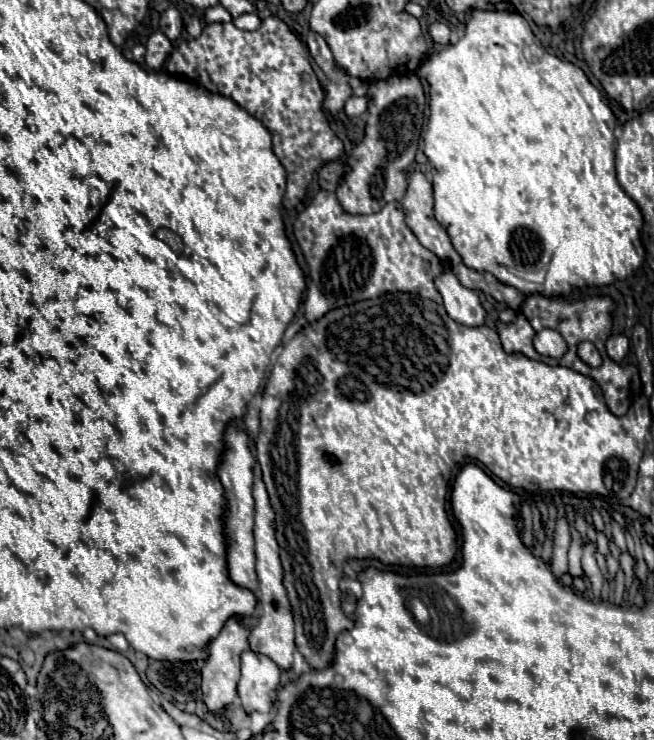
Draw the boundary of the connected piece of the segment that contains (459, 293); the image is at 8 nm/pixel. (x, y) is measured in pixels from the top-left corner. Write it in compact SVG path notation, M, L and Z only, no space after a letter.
M443 271L435 277L435 287L443 297L445 311L451 319L455 319L461 325L477 327L485 323L485 309L479 303L479 297L463 287L453 271Z

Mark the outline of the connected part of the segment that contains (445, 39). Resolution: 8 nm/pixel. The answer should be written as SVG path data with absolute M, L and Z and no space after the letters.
M439 21L431 23L429 25L429 35L439 45L447 45L449 43L449 27L445 23L439 23Z

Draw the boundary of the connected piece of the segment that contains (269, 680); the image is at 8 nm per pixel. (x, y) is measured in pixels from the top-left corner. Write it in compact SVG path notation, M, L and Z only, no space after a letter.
M251 649L241 653L241 679L237 691L247 713L271 711L273 701L269 693L277 691L279 675L281 671L277 663L273 663L269 657L253 653Z

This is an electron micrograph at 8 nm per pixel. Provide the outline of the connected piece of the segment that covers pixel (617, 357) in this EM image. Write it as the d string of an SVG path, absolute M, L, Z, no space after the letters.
M615 335L609 337L607 339L607 343L605 343L605 347L607 347L607 355L613 359L613 361L617 361L617 363L624 361L627 353L630 349L630 342L627 341L627 337L625 335Z

